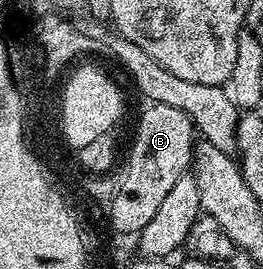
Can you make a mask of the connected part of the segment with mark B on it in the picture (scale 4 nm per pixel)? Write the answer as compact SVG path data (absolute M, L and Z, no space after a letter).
M168 105L146 106L148 109L139 117L139 126L135 129L135 138L131 141L131 150L127 153L127 166L123 169L123 178L119 181L119 190L110 198L111 229L116 233L137 235L161 211L161 202L177 179L188 176L193 165L193 150L197 134L192 126L191 117L185 111Z

